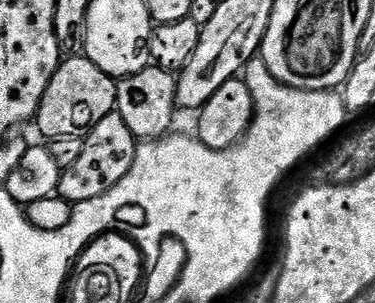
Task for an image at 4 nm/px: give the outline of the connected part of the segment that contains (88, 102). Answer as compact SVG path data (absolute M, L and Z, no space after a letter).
M68 56L54 72L50 84L46 84L46 96L34 119L34 126L47 140L75 138L92 129L102 116L113 113L116 109L117 79L111 78L98 64L83 56Z

